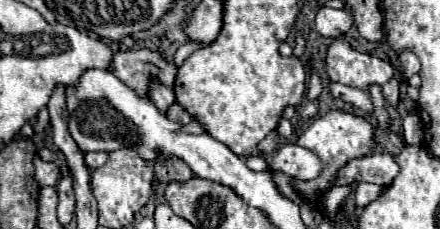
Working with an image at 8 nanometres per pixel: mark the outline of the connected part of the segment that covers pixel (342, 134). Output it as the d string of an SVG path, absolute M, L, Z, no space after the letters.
M329 111L327 115L315 119L307 131L303 131L297 139L297 145L313 151L321 163L323 163L323 171L317 179L313 181L303 181L293 178L293 187L299 191L299 195L303 195L303 199L307 199L319 213L323 213L323 203L321 203L321 195L327 193L327 189L331 187L333 179L337 177L339 169L353 161L353 159L359 159L359 157L365 157L369 155L369 151L373 149L373 125L363 119L363 117L357 117L353 113L347 113L347 111Z

